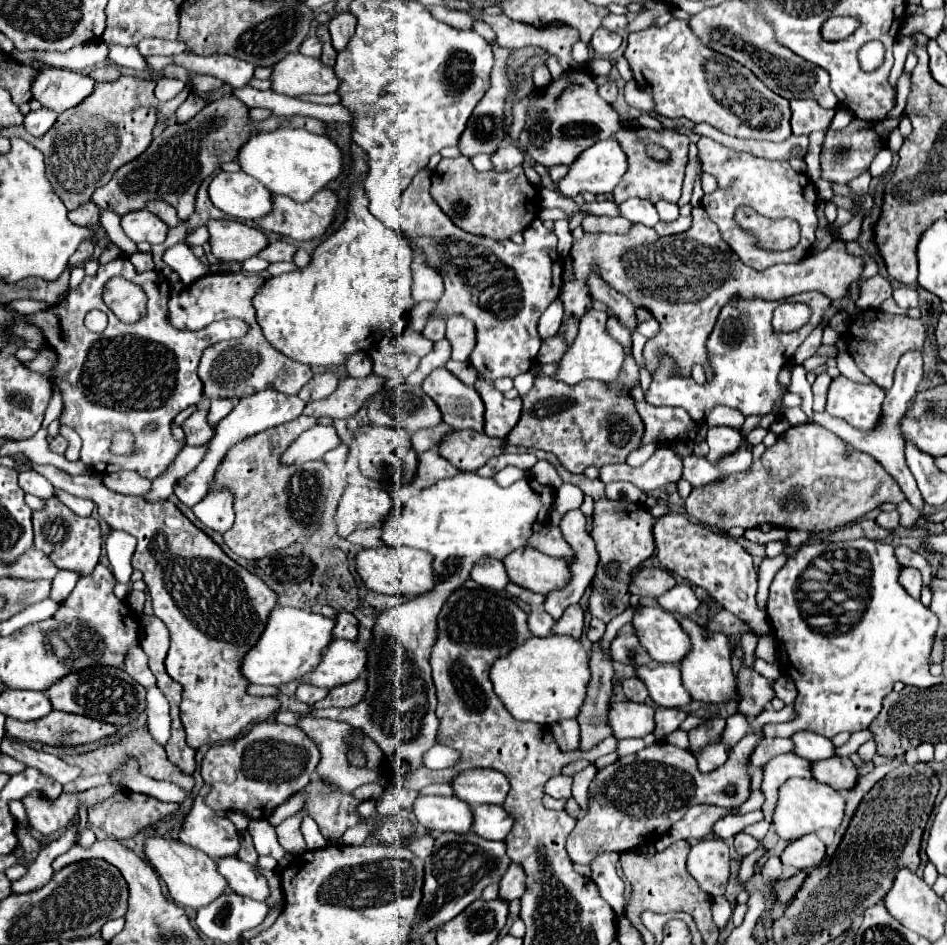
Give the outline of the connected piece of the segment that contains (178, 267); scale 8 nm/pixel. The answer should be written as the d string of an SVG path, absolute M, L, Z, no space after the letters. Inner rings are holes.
M177 242L175 246L167 248L163 254L163 262L167 266L171 266L183 280L183 284L191 284L197 278L207 274L207 266L203 266L195 254L191 252L191 248L185 242Z

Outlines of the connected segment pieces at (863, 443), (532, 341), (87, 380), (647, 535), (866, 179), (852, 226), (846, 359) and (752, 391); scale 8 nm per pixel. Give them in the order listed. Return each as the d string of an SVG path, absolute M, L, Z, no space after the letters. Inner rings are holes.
M909 350L901 356L899 364L897 364L897 370L895 370L895 382L893 386L885 392L885 402L883 402L883 408L881 408L881 418L877 422L877 426L873 430L857 430L855 426L849 426L845 420L839 420L839 418L833 418L831 414L827 412L813 412L813 420L817 424L821 424L823 428L835 432L839 438L843 438L845 442L849 442L851 446L855 446L857 450L863 450L863 452L869 452L873 458L877 458L883 468L899 482L905 498L913 504L913 508L917 510L923 510L923 498L921 498L921 492L917 488L917 482L905 462L905 454L903 454L903 448L905 448L905 438L901 434L901 418L905 416L907 408L909 408L909 402L915 398L917 394L917 386L923 378L923 358L921 358L921 352L917 350Z
M423 168L401 198L401 224L407 228L407 238L411 246L415 246L421 254L427 256L427 262L437 268L445 280L445 294L441 296L433 314L441 314L445 320L453 314L461 314L469 318L477 328L477 344L469 356L471 364L477 370L477 392L485 402L485 434L493 438L505 438L513 426L519 422L521 406L511 406L513 400L507 400L497 392L493 380L501 376L515 378L517 374L527 372L537 362L537 352L541 346L541 338L537 334L537 322L545 308L559 296L563 284L563 258L557 254L557 236L553 230L547 230L541 222L533 222L529 230L523 234L523 244L513 244L511 240L493 240L487 236L473 236L457 228L443 210L435 204L429 194L431 172Z
M117 258L111 260L109 264L99 266L95 276L85 276L85 280L75 288L69 290L63 300L57 306L51 306L43 312L31 314L31 322L39 324L43 328L43 334L47 334L47 342L53 346L53 350L57 352L59 360L55 366L55 374L53 374L53 382L59 386L61 394L63 394L63 412L61 412L61 422L73 426L79 436L83 438L83 448L81 448L81 462L89 468L93 468L99 474L111 474L111 472L121 472L121 470L133 470L143 478L153 480L155 476L159 476L175 458L175 454L181 450L183 444L175 442L175 438L171 436L171 422L173 418L185 410L187 406L195 406L203 400L203 386L199 382L197 376L197 366L201 360L201 354L207 346L213 346L221 340L231 340L231 338L241 338L249 332L249 326L241 320L219 320L213 322L211 326L197 330L197 332L189 332L189 330L177 330L175 326L169 326L169 312L167 312L167 302L169 302L169 282L163 274L159 272L135 272L133 264L129 262L129 258ZM113 276L123 276L131 282L137 282L139 286L143 286L149 302L147 302L147 318L137 322L137 324L123 324L115 318L115 314L105 306L101 294L105 288L105 282L109 282L109 278ZM91 310L103 310L109 316L109 326L105 328L103 334L95 334L89 332L83 324L85 314ZM155 422L157 430L155 432L143 432L143 426ZM127 430L133 434L135 444L145 442L145 450L137 450L131 456L117 456L111 452L111 438L113 434Z
M569 470L559 472L563 482L571 482L583 490L583 494L595 500L595 514L593 514L593 530L591 538L595 540L599 552L599 566L593 578L593 596L589 598L589 610L603 622L609 622L625 608L629 608L629 580L631 572L639 568L655 550L653 546L653 522L657 518L651 516L649 508L639 502L627 500L609 500L603 492L601 480L589 480L583 474L571 474Z
M865 172L865 174L861 174L859 178L855 178L853 182L849 182L849 186L851 186L851 190L855 190L855 192L859 192L859 194L867 194L869 182L871 182L871 176L869 176L869 172Z
M855 216L847 226L843 226L839 230L840 240L844 242L857 240L857 236L861 233L861 220Z
M843 352L843 354L839 354L839 358L837 358L837 368L839 368L839 372L843 374L843 376L847 376L847 378L851 378L853 382L861 382L861 384L873 384L859 368L857 368L857 364L853 362L853 358L847 354L847 352Z
M809 292L809 300L805 302L811 304L813 316L809 324L805 324L799 330L799 334L771 334L773 332L771 318L779 302L767 302L761 298L741 298L741 296L731 298L729 304L723 306L707 344L711 366L715 370L713 382L699 386L693 378L673 378L671 374L673 364L665 360L661 370L653 374L653 382L649 392L645 394L645 400L655 406L681 406L689 412L689 416L695 422L703 422L705 416L711 412L711 408L717 404L735 406L745 416L751 414L767 416L773 410L775 400L783 394L781 386L777 386L779 370L787 364L787 360L793 358L795 350L809 336L809 332L819 326L825 310L831 304L831 300L821 292Z

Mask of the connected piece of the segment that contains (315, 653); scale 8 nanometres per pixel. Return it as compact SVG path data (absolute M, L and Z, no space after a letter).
M277 606L267 622L267 628L259 642L249 650L249 654L243 660L243 676L251 684L263 684L263 686L283 686L293 680L301 680L305 674L313 672L323 656L323 650L333 640L333 626L335 620L305 612L299 608L285 608Z

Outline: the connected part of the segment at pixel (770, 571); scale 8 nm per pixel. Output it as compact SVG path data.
M785 554L777 558L765 558L761 568L759 568L759 590L757 590L757 604L759 608L765 608L767 604L767 594L769 594L769 584L775 576L775 572L785 564Z

